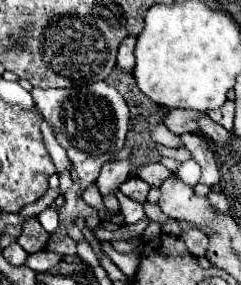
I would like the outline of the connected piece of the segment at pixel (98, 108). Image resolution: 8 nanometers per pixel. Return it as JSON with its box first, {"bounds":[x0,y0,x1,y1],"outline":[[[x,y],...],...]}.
{"bounds":[30,82,130,242],"outline":[[[94,82],[82,88],[64,88],[64,90],[32,88],[30,94],[34,98],[34,106],[40,110],[48,126],[54,128],[54,136],[58,144],[68,152],[68,158],[72,162],[72,180],[76,182],[76,186],[72,186],[66,192],[66,204],[60,210],[60,228],[50,238],[50,242],[56,242],[62,236],[66,236],[66,224],[74,222],[74,216],[98,214],[80,198],[80,194],[84,188],[96,182],[100,168],[122,150],[128,132],[130,112],[118,90],[106,82]]]}

